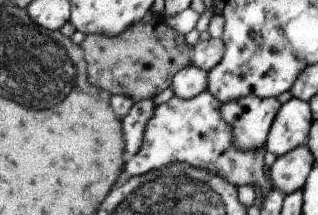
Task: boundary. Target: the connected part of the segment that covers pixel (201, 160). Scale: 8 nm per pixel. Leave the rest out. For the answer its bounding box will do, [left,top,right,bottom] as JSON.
[116,90,270,197]

